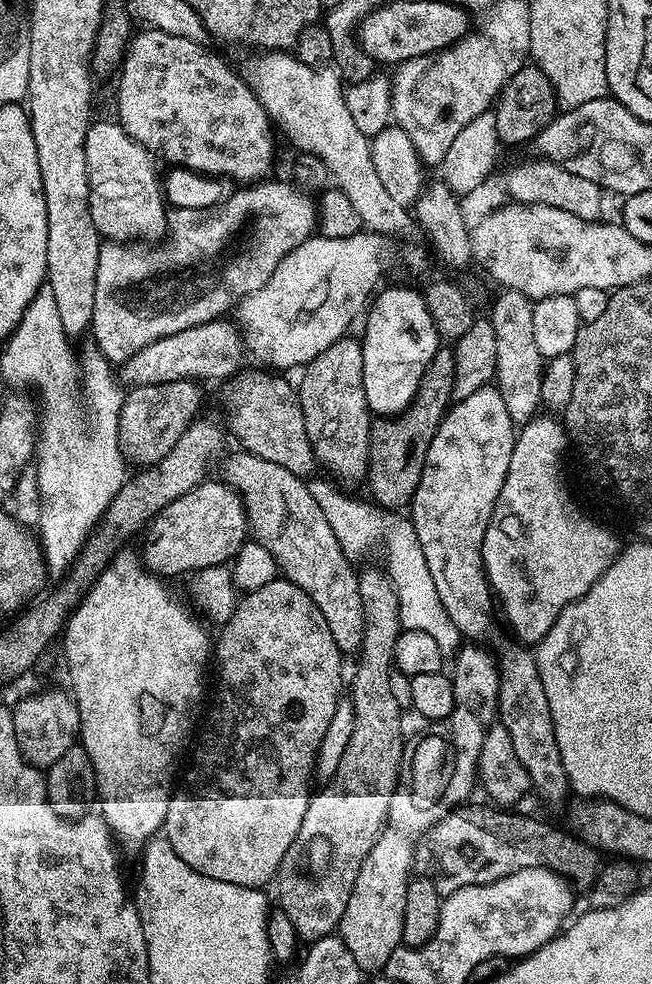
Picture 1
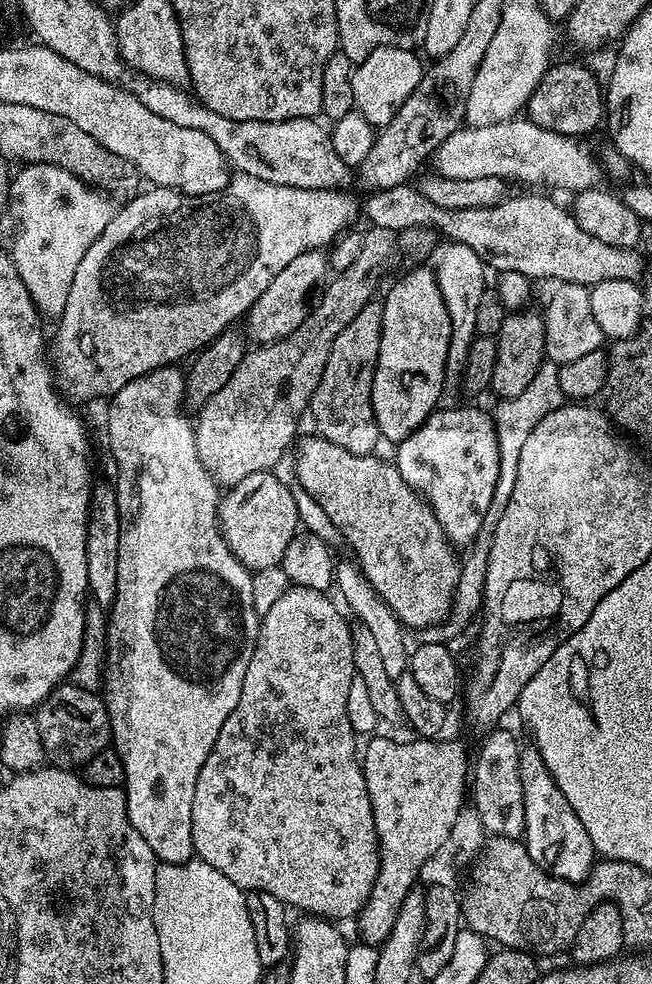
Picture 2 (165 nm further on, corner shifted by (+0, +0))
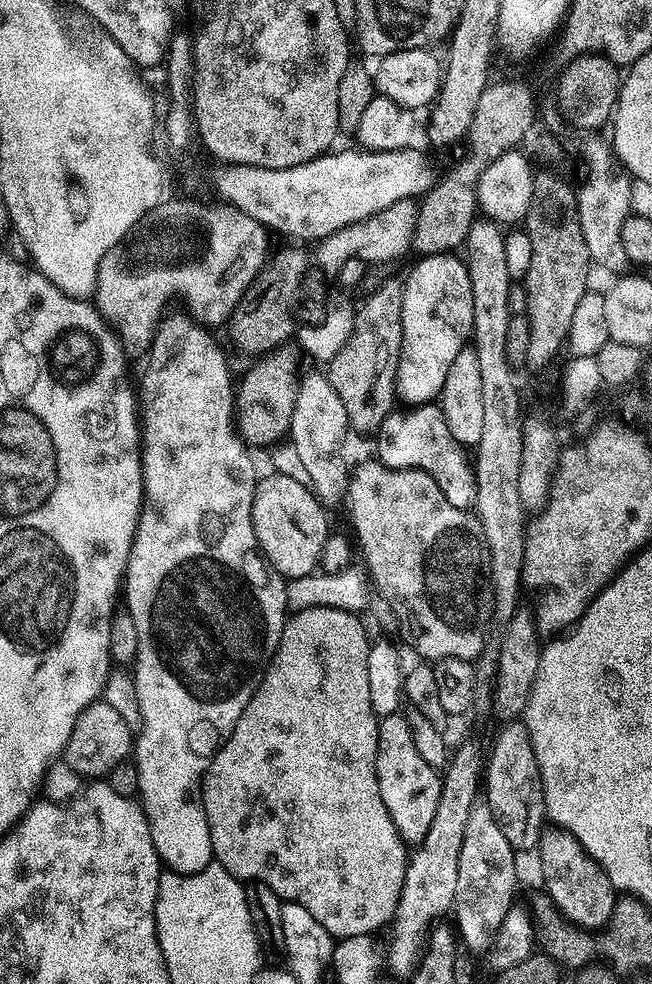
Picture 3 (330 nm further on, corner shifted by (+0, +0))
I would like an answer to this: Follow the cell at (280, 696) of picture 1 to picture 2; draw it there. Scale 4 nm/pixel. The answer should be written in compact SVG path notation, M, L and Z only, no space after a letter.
M289 586L289 588L280 595L278 602L274 602L270 606L270 610L263 612L260 621L258 642L256 643L254 654L250 658L250 670L246 670L246 682L242 682L242 698L238 698L238 706L234 706L234 714L230 714L230 718L226 718L226 722L218 734L218 742L214 742L214 750L210 750L210 754L206 758L206 762L198 774L198 786L194 786L192 833L194 834L194 846L196 847L195 855L199 857L199 859L205 860L210 866L214 866L214 870L226 874L226 878L230 878L230 882L234 882L238 887L248 892L274 894L274 898L278 898L289 909L295 910L295 908L302 908L306 911L304 913L311 914L313 917L323 918L333 922L341 922L340 920L348 920L351 916L352 919L359 917L360 911L364 908L364 903L370 898L370 890L378 878L378 870L380 869L380 839L376 833L374 810L372 809L372 799L368 793L368 783L364 777L361 761L358 759L358 744L356 748L358 736L352 731L350 718L347 716L347 698L349 697L350 686L352 682L357 679L356 667L354 666L354 642L352 640L353 625L351 623L348 624L347 618L340 613L341 605L339 603L336 605L335 602L331 600L330 596L331 595L329 595L327 591Z

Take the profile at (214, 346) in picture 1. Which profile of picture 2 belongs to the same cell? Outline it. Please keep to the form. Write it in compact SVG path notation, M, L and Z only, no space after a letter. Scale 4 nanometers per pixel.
M320 250L298 254L298 258L294 258L294 262L290 262L290 266L284 267L280 273L274 274L274 282L270 282L266 290L262 290L262 294L246 314L247 335L251 339L253 336L257 345L263 346L278 342L294 334L304 325L304 319L310 314L310 303L308 304L307 296L316 287L317 291L330 276L328 260L324 255L325 253Z

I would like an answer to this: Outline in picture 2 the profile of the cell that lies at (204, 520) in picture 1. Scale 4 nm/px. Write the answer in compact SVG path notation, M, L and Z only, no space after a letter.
M272 470L250 474L250 478L242 478L220 497L220 532L232 553L249 570L277 567L302 524L301 505L296 505L295 494L276 474Z

